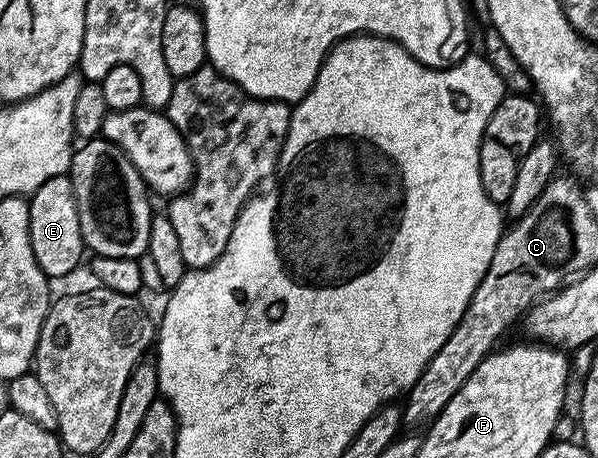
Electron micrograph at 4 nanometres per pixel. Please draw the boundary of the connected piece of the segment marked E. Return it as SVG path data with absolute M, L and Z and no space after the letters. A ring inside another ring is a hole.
M68 175L56 176L39 190L28 197L29 229L31 230L31 250L35 254L35 262L50 278L69 276L81 264L81 255L86 255L87 249L81 237L79 226L79 210L75 202L75 190Z

